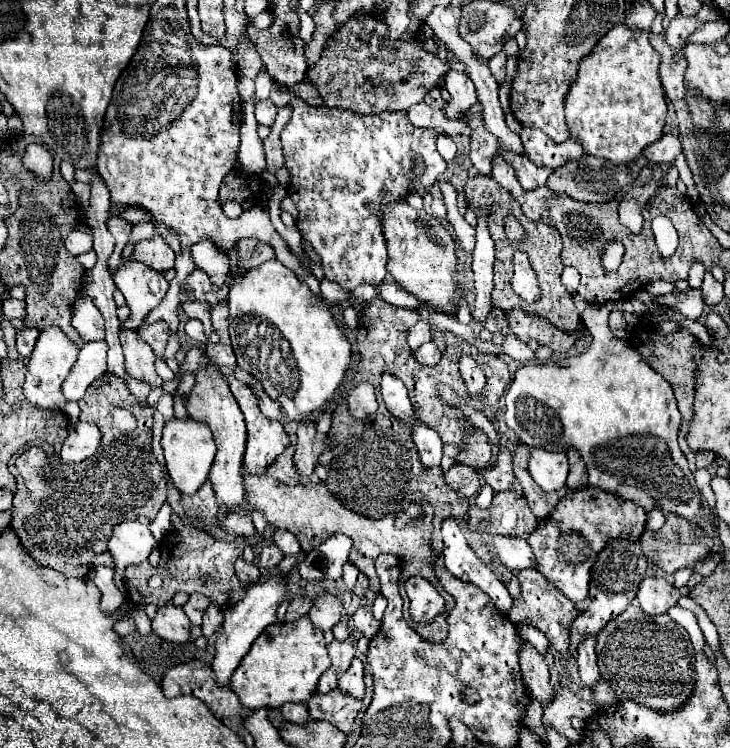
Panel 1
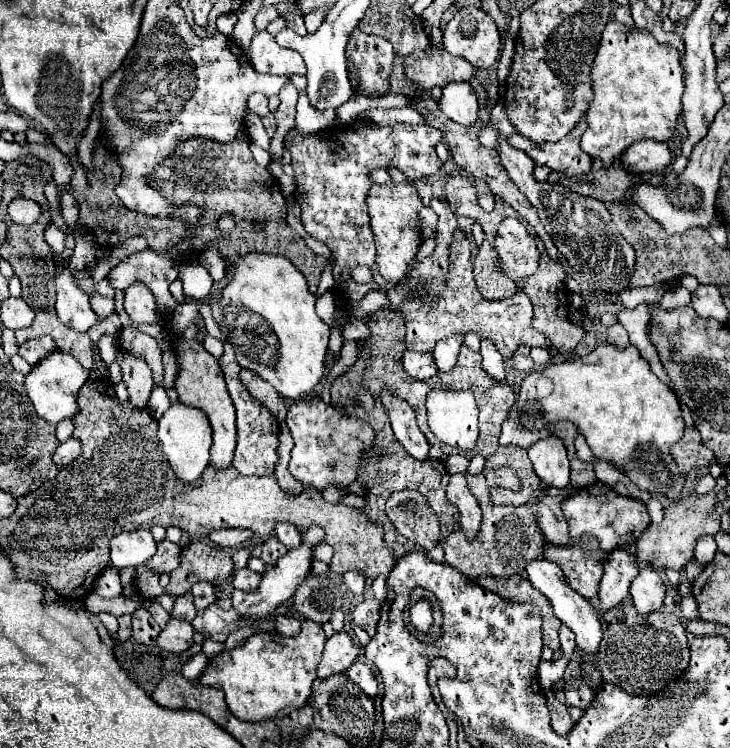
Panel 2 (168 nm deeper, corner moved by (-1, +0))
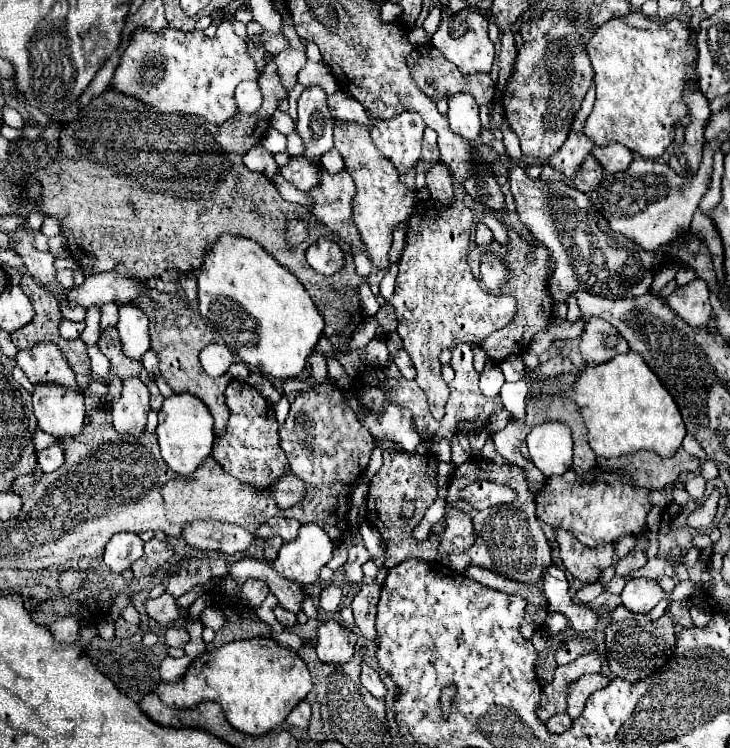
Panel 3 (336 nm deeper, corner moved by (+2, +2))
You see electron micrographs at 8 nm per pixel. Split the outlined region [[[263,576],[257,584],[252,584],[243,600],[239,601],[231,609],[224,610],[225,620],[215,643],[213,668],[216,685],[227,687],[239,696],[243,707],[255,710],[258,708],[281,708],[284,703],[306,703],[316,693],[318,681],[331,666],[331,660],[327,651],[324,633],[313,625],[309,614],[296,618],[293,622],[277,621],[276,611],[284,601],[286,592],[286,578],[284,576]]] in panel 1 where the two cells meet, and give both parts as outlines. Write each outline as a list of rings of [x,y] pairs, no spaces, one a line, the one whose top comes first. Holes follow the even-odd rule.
[[[263,576],[257,584],[252,584],[252,587],[248,589],[247,594],[243,597],[243,600],[239,601],[237,605],[234,605],[231,609],[226,608],[224,610],[225,620],[223,620],[222,626],[215,643],[216,653],[214,654],[213,668],[216,685],[219,687],[230,688],[231,676],[243,657],[247,655],[251,645],[258,639],[261,632],[272,623],[277,623],[276,611],[279,605],[284,601],[286,592],[286,578],[284,576],[269,577]]]
[[[309,614],[300,616],[293,622],[278,621],[267,626],[251,645],[251,649],[231,676],[230,689],[239,696],[243,707],[255,710],[258,708],[281,708],[284,703],[288,702],[305,704],[316,693],[322,673],[331,666],[323,634],[321,629],[317,629],[317,626],[313,625]]]

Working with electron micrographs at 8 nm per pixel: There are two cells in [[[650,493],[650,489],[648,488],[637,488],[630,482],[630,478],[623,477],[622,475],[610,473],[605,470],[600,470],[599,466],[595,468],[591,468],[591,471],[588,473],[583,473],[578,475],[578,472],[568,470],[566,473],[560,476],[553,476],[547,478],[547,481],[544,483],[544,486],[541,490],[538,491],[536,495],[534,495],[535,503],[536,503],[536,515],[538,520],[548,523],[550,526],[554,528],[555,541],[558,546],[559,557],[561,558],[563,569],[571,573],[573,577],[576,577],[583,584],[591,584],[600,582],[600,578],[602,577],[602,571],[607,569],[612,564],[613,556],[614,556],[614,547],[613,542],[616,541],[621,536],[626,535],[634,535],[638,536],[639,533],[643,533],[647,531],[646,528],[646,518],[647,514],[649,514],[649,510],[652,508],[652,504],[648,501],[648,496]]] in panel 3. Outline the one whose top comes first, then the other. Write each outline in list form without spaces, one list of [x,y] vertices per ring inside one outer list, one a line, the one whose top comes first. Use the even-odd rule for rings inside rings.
[[[596,466],[581,475],[568,470],[563,475],[547,478],[534,499],[538,520],[553,528],[562,527],[584,546],[596,548],[612,544],[621,536],[638,536],[647,531],[646,518],[652,508],[648,501],[649,493],[650,489],[631,484],[630,478],[600,470]]]
[[[562,527],[554,528],[555,541],[563,569],[583,584],[600,582],[602,571],[612,564],[613,544],[607,543],[596,548],[584,546],[572,533]]]

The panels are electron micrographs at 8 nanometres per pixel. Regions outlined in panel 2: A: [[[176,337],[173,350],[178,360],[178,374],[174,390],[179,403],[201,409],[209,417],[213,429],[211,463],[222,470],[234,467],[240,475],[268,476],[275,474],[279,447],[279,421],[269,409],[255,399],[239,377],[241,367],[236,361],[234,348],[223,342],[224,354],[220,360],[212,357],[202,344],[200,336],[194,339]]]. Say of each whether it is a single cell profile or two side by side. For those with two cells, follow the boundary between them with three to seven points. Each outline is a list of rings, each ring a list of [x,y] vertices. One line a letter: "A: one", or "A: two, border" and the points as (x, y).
A: two, border (218, 360), (217, 363), (221, 369), (226, 390), (234, 408), (236, 442), (231, 466)

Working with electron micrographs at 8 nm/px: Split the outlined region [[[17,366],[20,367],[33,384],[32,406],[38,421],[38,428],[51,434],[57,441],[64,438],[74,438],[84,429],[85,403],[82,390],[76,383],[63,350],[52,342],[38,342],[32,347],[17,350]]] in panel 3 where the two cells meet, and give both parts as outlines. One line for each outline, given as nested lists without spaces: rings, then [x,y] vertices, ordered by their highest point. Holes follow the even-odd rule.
[[[38,342],[32,347],[17,350],[17,366],[28,377],[31,384],[57,383],[64,387],[80,390],[63,350],[52,342]]]
[[[57,383],[33,384],[32,406],[38,421],[38,428],[51,434],[57,441],[64,438],[74,438],[80,435],[84,429],[85,403],[82,390],[74,390],[73,387],[64,387]]]

